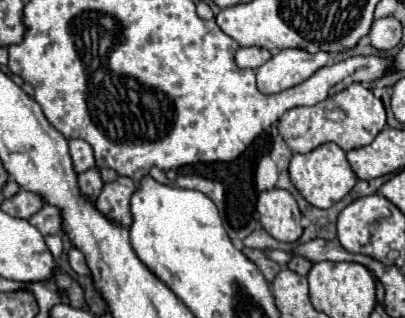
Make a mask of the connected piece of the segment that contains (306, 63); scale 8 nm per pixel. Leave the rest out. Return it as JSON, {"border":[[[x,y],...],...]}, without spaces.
{"border":[[[282,50],[256,70],[258,90],[262,94],[278,94],[308,80],[314,72],[328,64],[330,54],[308,54],[306,50]]]}

